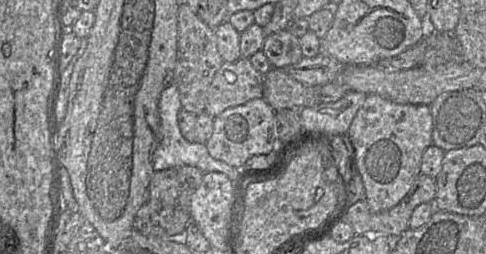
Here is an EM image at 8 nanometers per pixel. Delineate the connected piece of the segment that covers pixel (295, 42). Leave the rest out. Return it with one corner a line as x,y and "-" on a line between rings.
286,29
265,37
262,51
274,68
286,69
302,57
299,38

